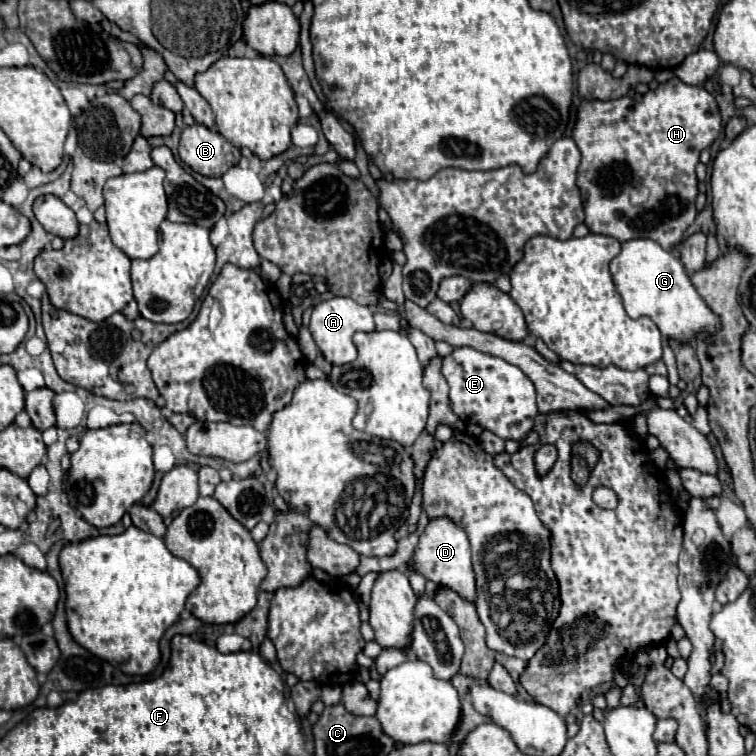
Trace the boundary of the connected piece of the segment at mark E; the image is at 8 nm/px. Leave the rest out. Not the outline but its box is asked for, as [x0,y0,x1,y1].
[441,347,539,441]

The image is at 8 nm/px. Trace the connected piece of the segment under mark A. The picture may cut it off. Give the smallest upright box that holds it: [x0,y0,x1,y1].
[309,297,375,365]

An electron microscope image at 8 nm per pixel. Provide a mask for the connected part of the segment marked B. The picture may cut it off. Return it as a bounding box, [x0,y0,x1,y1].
[179,123,241,177]

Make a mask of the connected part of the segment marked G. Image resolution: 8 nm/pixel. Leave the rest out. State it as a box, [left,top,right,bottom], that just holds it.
[609,239,721,341]

